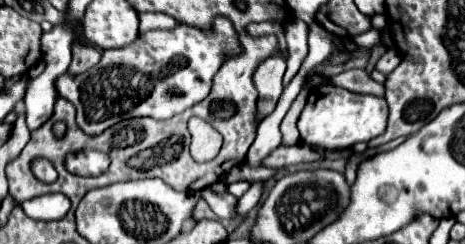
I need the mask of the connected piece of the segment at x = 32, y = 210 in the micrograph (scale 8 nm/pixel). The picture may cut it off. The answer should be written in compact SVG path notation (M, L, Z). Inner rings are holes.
M45 194L23 202L21 208L33 220L61 220L69 210L69 200L63 194Z

